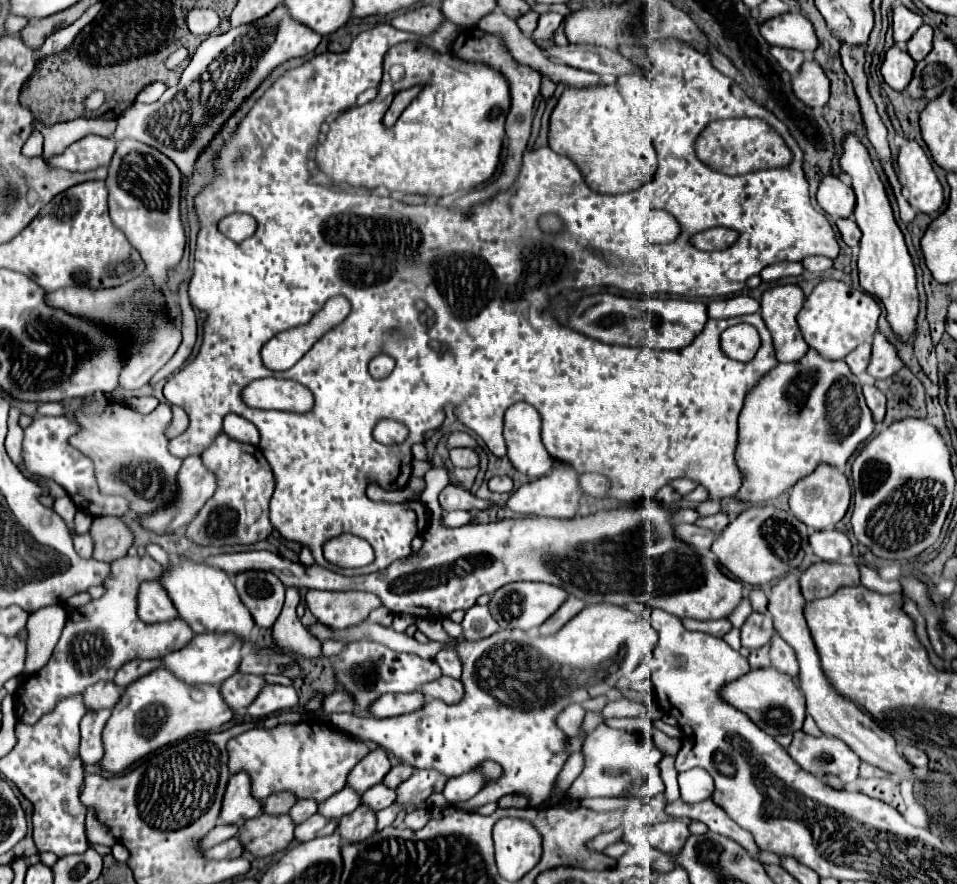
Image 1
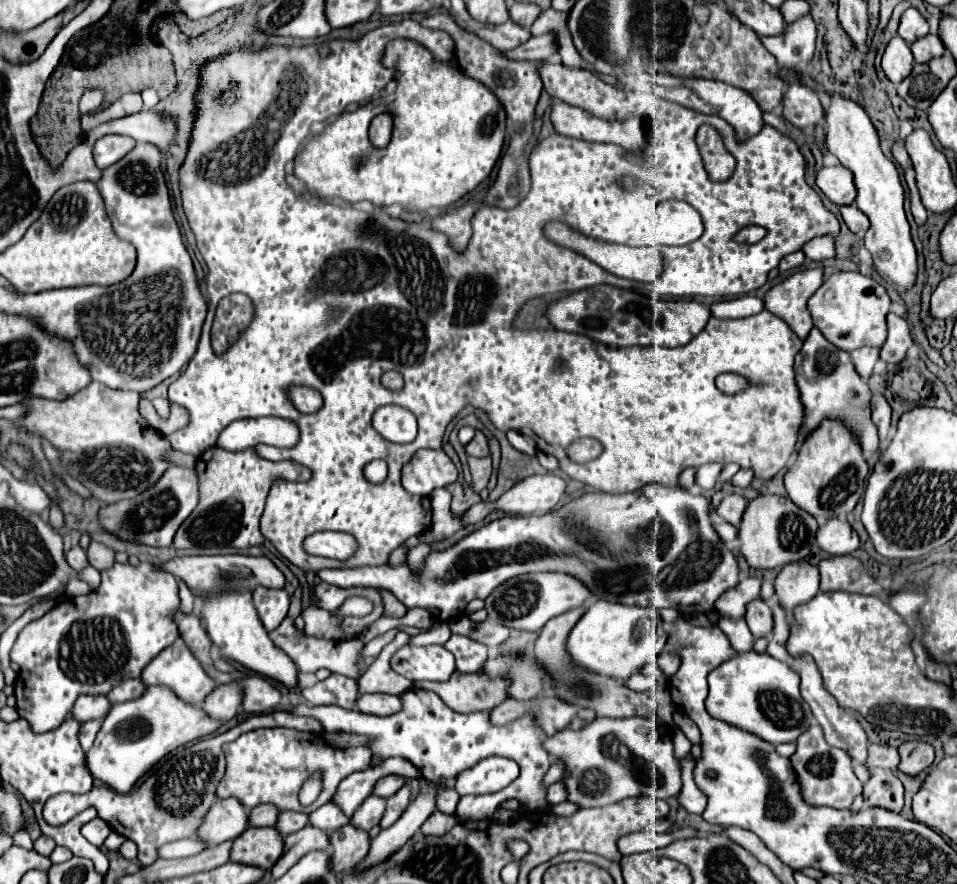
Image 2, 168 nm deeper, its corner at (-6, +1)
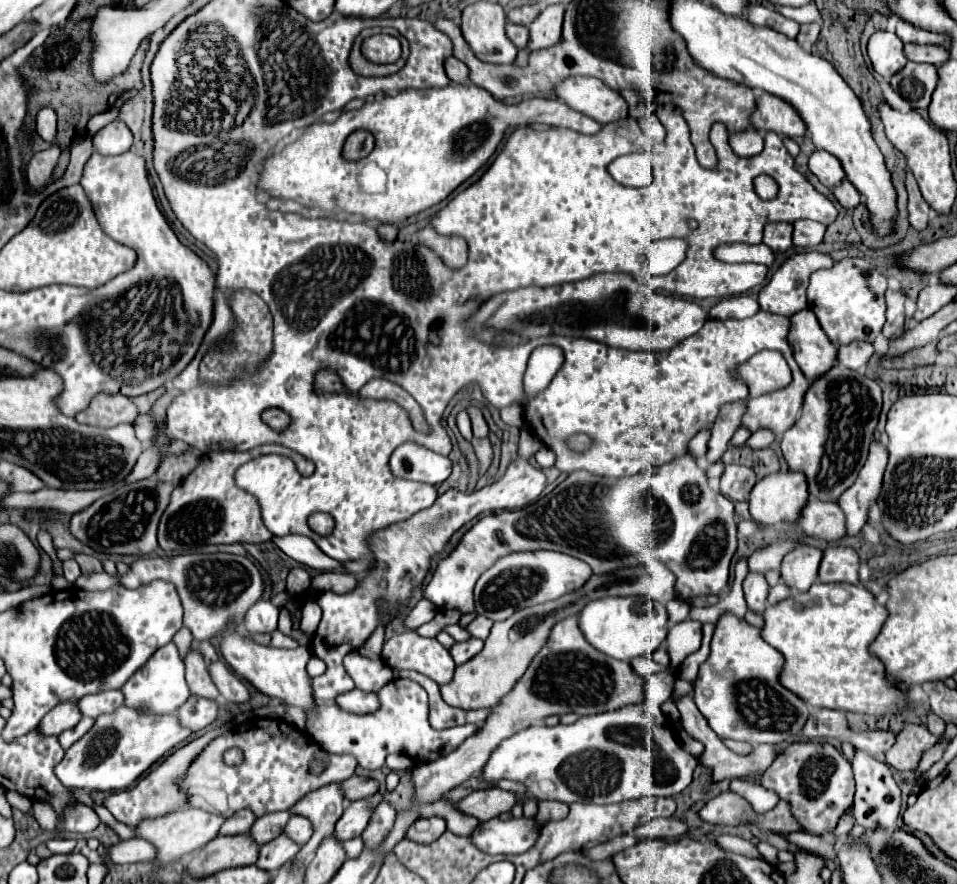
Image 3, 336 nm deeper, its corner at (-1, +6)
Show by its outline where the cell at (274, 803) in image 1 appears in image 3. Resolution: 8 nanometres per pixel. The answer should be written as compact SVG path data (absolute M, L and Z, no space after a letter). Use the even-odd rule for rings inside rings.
M238 810L234 816L226 818L224 824L218 830L218 836L234 836L234 834L246 834L250 826L254 824L256 816L250 810Z

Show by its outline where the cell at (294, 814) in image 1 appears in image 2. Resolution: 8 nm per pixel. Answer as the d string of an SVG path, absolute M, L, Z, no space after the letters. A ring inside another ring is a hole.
M283 811L279 815L279 821L275 827L279 827L279 831L285 831L285 835L299 831L303 825L309 823L309 815L307 813L299 813L299 811Z

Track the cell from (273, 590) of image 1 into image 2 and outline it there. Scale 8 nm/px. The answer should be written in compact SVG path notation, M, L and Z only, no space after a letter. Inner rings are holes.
M255 587L255 591L253 591L253 603L255 603L259 619L263 621L263 627L267 631L273 631L285 619L289 601L291 601L291 597L285 589Z

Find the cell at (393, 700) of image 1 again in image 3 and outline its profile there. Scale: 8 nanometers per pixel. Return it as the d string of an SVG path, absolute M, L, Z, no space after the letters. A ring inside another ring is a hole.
M354 688L354 690L350 690L350 692L338 694L338 696L336 696L336 704L338 704L342 710L346 710L346 712L348 712L348 710L350 710L350 712L356 712L356 714L374 712L374 710L378 710L378 696Z

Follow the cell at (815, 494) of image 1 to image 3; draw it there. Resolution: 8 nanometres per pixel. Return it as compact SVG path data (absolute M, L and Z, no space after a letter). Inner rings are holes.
M834 364L826 374L810 382L802 400L800 418L782 438L782 454L790 470L802 470L808 478L810 500L836 502L840 494L854 484L856 474L868 458L868 446L880 410L880 386L856 370Z

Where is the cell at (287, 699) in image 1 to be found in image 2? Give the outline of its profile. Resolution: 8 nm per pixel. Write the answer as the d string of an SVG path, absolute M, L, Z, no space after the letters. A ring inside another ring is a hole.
M251 675L243 681L239 681L245 689L243 697L243 709L247 713L265 713L271 711L273 707L279 705L281 701L281 691L265 677Z

